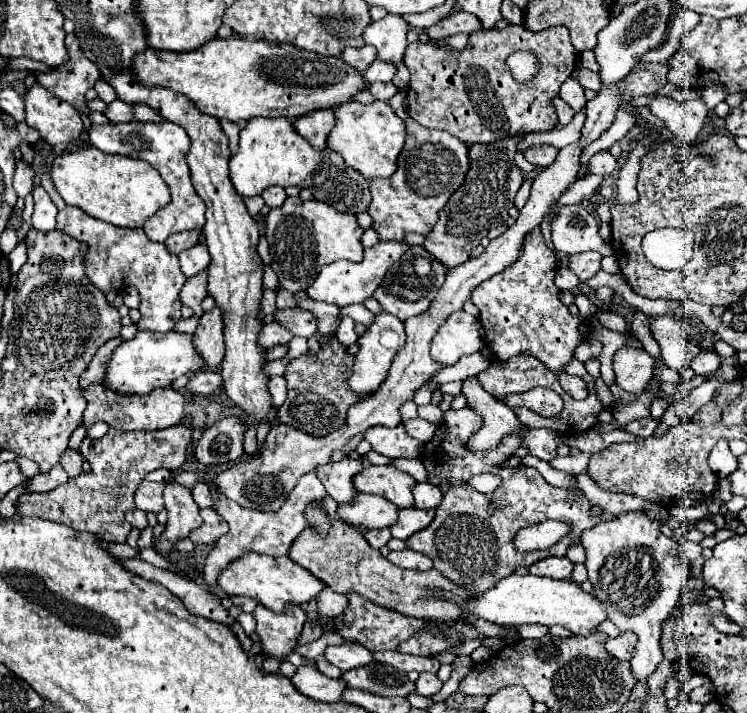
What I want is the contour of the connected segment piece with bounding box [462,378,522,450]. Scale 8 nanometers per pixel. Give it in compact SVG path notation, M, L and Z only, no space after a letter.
M468 378L462 392L468 398L468 406L478 410L478 414L482 414L484 418L482 430L478 430L478 434L474 434L474 438L470 440L470 446L474 450L486 450L498 444L502 436L520 430L522 424L518 422L516 414L508 406L498 402L494 396L490 396L478 384L478 378Z

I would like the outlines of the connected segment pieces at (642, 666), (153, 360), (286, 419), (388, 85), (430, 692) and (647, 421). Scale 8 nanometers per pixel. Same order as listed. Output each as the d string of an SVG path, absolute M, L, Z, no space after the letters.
M624 512L614 520L584 530L580 538L586 548L586 568L594 586L594 596L606 606L608 620L620 630L638 634L638 646L630 664L634 678L642 684L646 684L648 676L662 662L660 622L672 614L690 578L688 558L678 550L680 546L674 538L660 532L660 526L660 520L644 512Z
M138 330L136 336L128 342L122 342L108 364L106 386L120 394L148 394L156 388L170 386L172 380L198 372L202 368L202 356L194 350L192 334L178 332L154 332L154 330Z
M330 334L326 346L316 354L302 354L288 362L284 378L288 384L288 398L278 408L278 420L312 436L324 436L332 430L342 428L346 422L346 412L358 398L348 388L348 376L352 374L354 356L348 354L348 348L338 342L336 334Z
M374 82L374 84L370 84L370 92L376 100L388 102L398 92L398 88L392 82Z
M422 672L420 678L416 680L416 692L422 696L434 696L440 692L440 688L442 688L442 682L438 680L436 674L430 674L430 672Z
M640 418L640 420L634 420L630 424L624 426L624 432L636 436L636 438L648 438L648 436L654 436L654 430L656 430L658 422L654 418Z

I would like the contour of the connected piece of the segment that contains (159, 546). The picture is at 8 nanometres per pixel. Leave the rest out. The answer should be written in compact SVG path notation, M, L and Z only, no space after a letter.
M180 484L166 486L164 504L168 510L168 522L164 526L162 538L156 542L156 552L162 556L172 552L176 548L176 542L188 538L190 532L202 524L190 490L182 488Z

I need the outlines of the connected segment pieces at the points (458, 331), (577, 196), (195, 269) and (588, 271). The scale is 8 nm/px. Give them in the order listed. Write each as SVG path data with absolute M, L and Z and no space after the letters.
M460 310L450 314L450 318L446 318L446 322L438 328L432 338L430 356L436 362L450 366L458 362L460 356L478 352L480 348L484 348L484 330L480 320Z
M586 175L574 182L557 201L555 209L551 212L550 222L556 219L558 210L561 206L581 203L584 200L589 201L595 189L600 186L602 181L603 176Z
M196 244L194 248L180 252L178 258L180 258L180 270L182 274L186 274L186 278L196 276L210 264L210 254L202 254L202 244Z
M580 252L570 258L570 270L580 278L580 282L586 282L600 270L600 260L602 260L602 254Z

